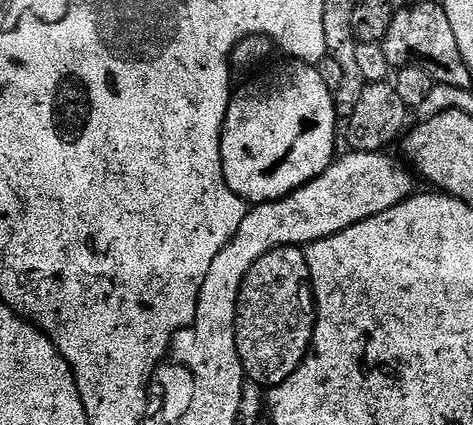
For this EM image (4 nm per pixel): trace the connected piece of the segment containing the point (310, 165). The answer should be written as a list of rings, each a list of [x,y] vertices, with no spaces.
[[[286,62],[233,93],[222,127],[222,173],[232,191],[251,205],[279,200],[312,182],[336,159],[334,131],[340,117],[336,96],[313,64]]]

